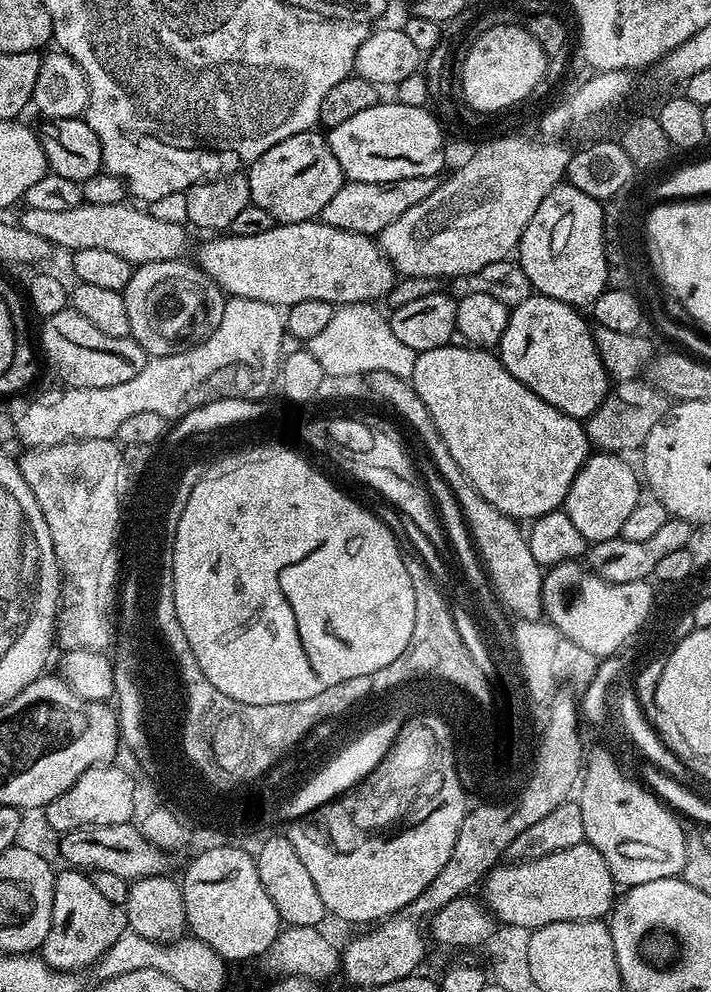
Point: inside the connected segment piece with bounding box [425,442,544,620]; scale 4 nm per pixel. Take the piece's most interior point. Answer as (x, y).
(517, 579)

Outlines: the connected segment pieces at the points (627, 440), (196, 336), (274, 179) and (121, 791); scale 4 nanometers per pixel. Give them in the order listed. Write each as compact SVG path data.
M643 379L622 380L611 385L608 397L600 403L598 410L583 421L584 433L588 436L589 445L601 452L629 454L643 449L646 438L658 422L670 411L670 397L652 387Z
M187 259L167 260L166 262L150 262L139 265L133 271L130 282L124 288L126 311L130 317L131 339L137 340L149 357L169 356L184 352L194 345L200 344L222 322L222 310L226 293L213 282L195 263Z
M309 130L294 134L293 137L271 146L270 150L266 150L257 160L247 165L246 175L252 204L260 207L266 215L273 216L276 224L297 224L303 220L317 219L326 202L330 202L330 198L334 198L334 194L338 194L338 190L346 182L344 172L338 166L338 158L334 158L327 139L318 133L319 131Z
M109 762L86 770L66 794L58 794L54 802L42 809L42 816L48 819L50 827L56 834L63 834L75 828L86 826L110 826L111 824L126 824L133 819L136 812L136 784L132 776L124 768L115 768L115 763Z

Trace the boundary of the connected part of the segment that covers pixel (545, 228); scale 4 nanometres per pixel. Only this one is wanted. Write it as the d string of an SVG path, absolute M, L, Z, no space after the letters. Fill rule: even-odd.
M567 182L557 183L556 188L550 189L543 193L542 206L538 206L538 210L534 214L534 218L530 218L530 222L524 225L524 233L518 245L518 263L521 270L525 274L527 283L541 296L551 296L558 302L566 302L573 306L591 306L596 299L603 294L604 289L608 285L608 260L606 249L606 235L604 226L605 205L599 204L597 197L593 193L585 190L583 187L569 184Z

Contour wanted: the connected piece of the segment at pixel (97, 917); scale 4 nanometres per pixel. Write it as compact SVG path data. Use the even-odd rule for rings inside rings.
M80 870L56 872L54 910L50 918L50 934L46 934L42 959L60 972L79 973L80 968L91 969L128 928L123 907L115 904L91 875Z

